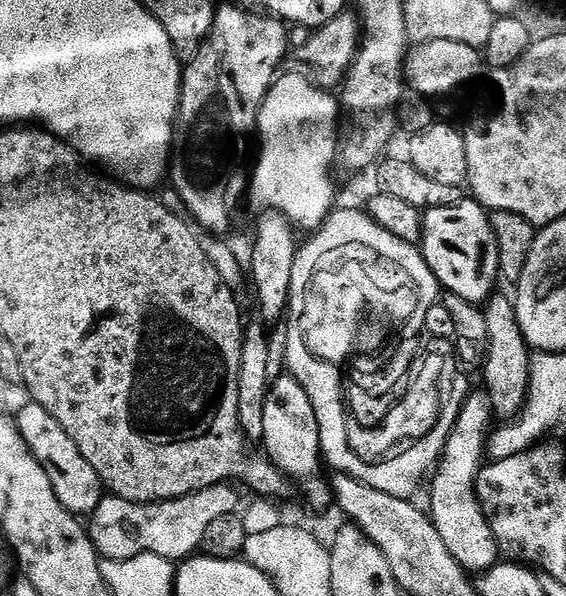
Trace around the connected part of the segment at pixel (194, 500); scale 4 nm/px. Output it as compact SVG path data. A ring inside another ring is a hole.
M228 483L192 492L178 500L161 500L158 504L136 504L112 494L102 495L99 506L88 517L87 531L98 557L104 560L129 560L137 555L161 555L181 562L200 549L203 534L211 522L238 511L237 496Z

